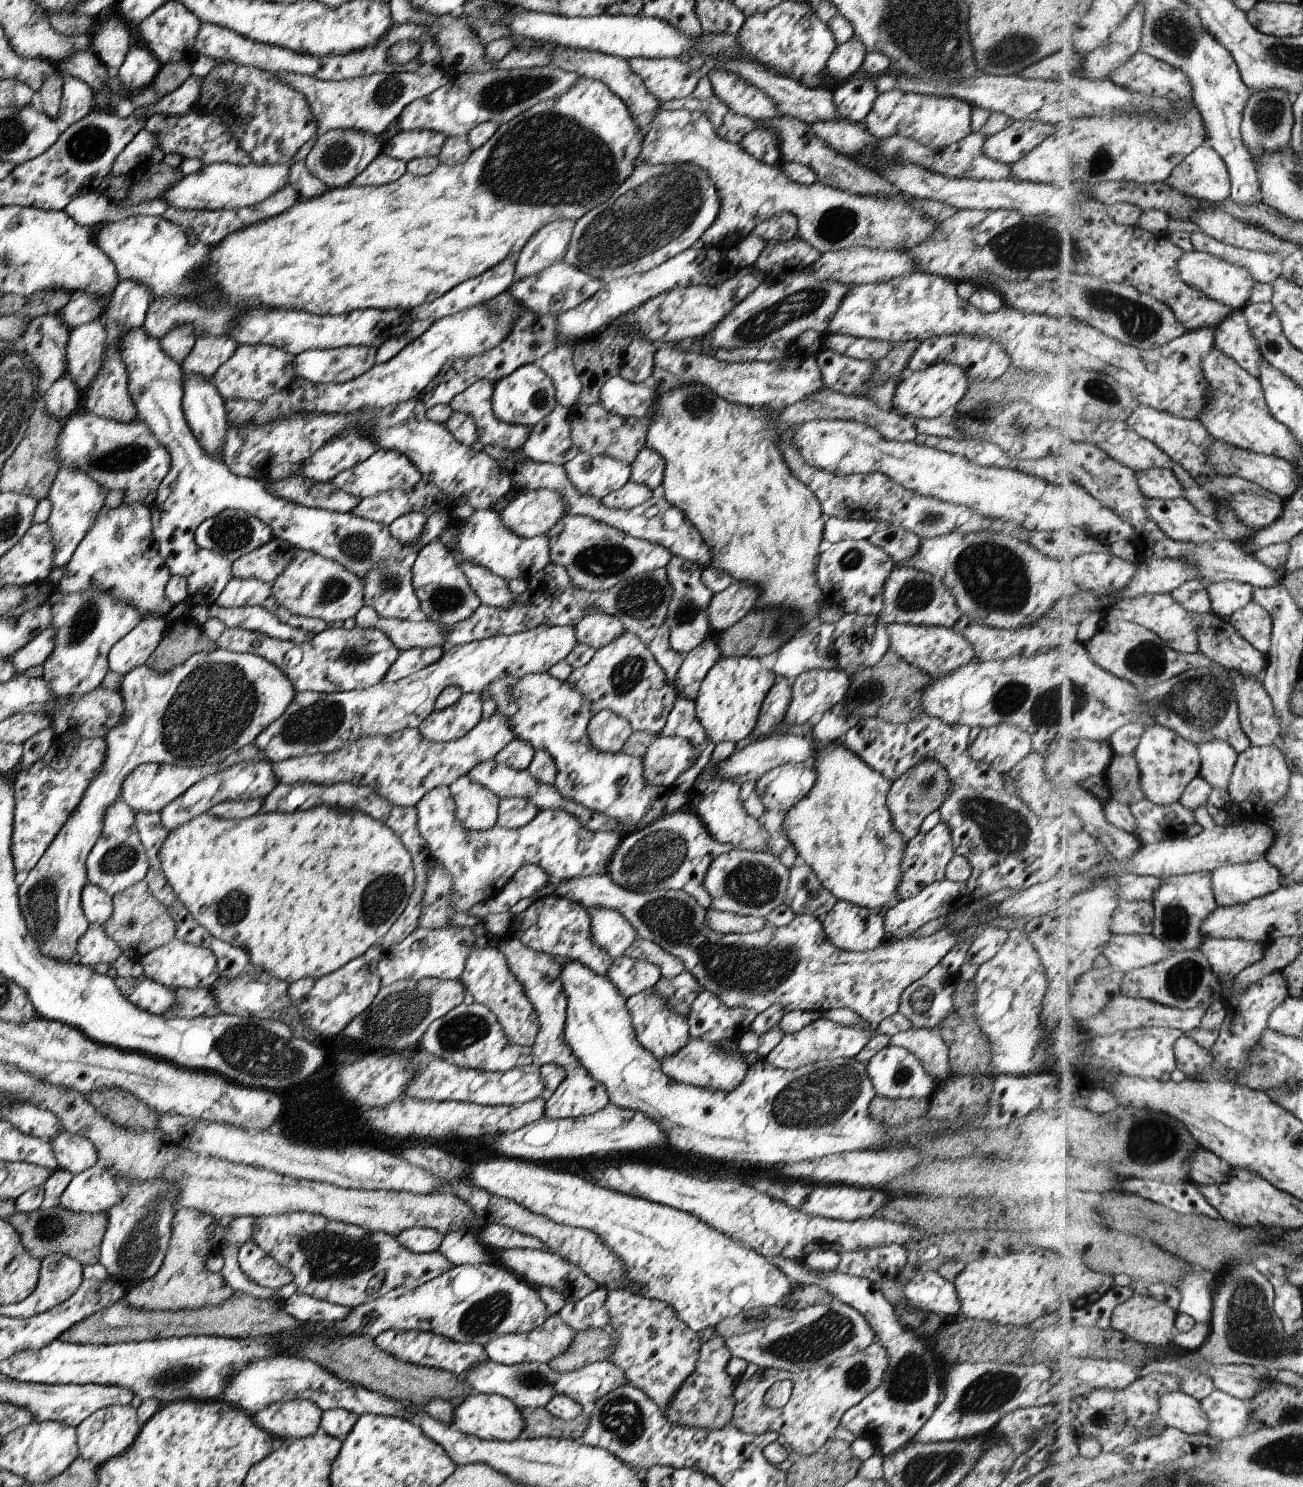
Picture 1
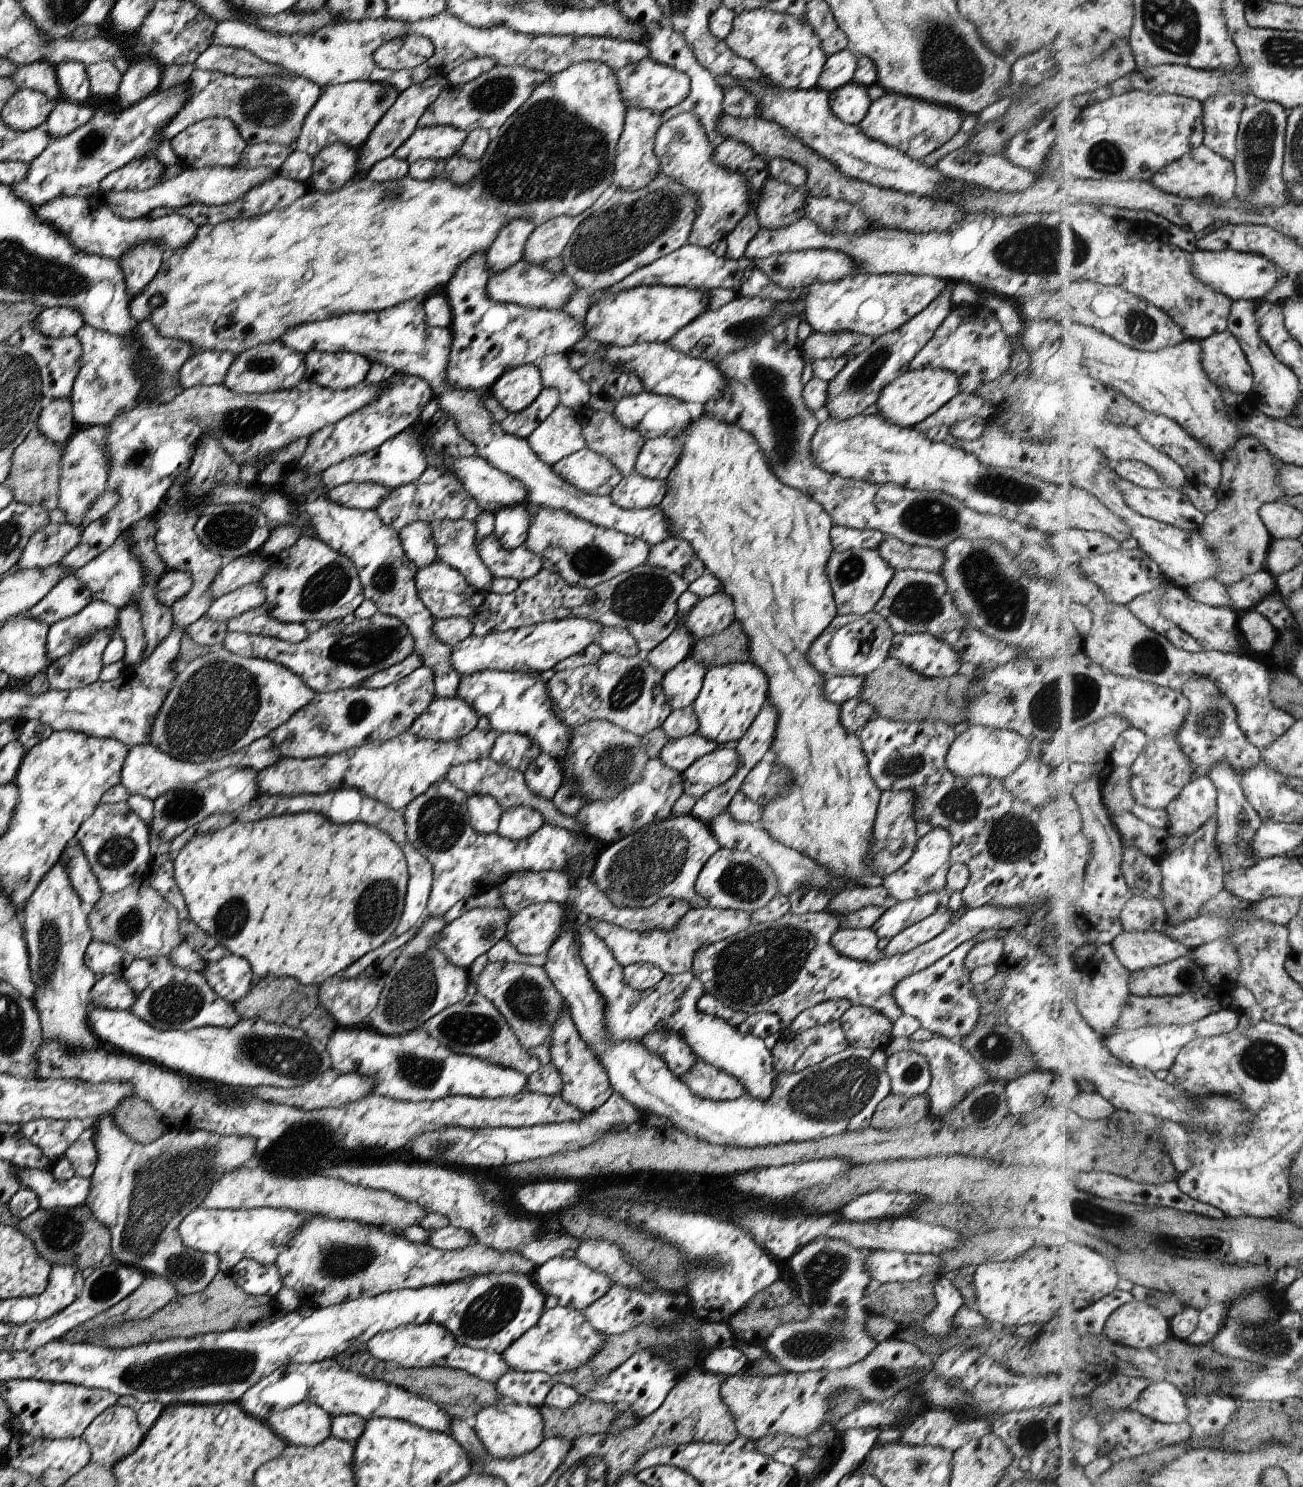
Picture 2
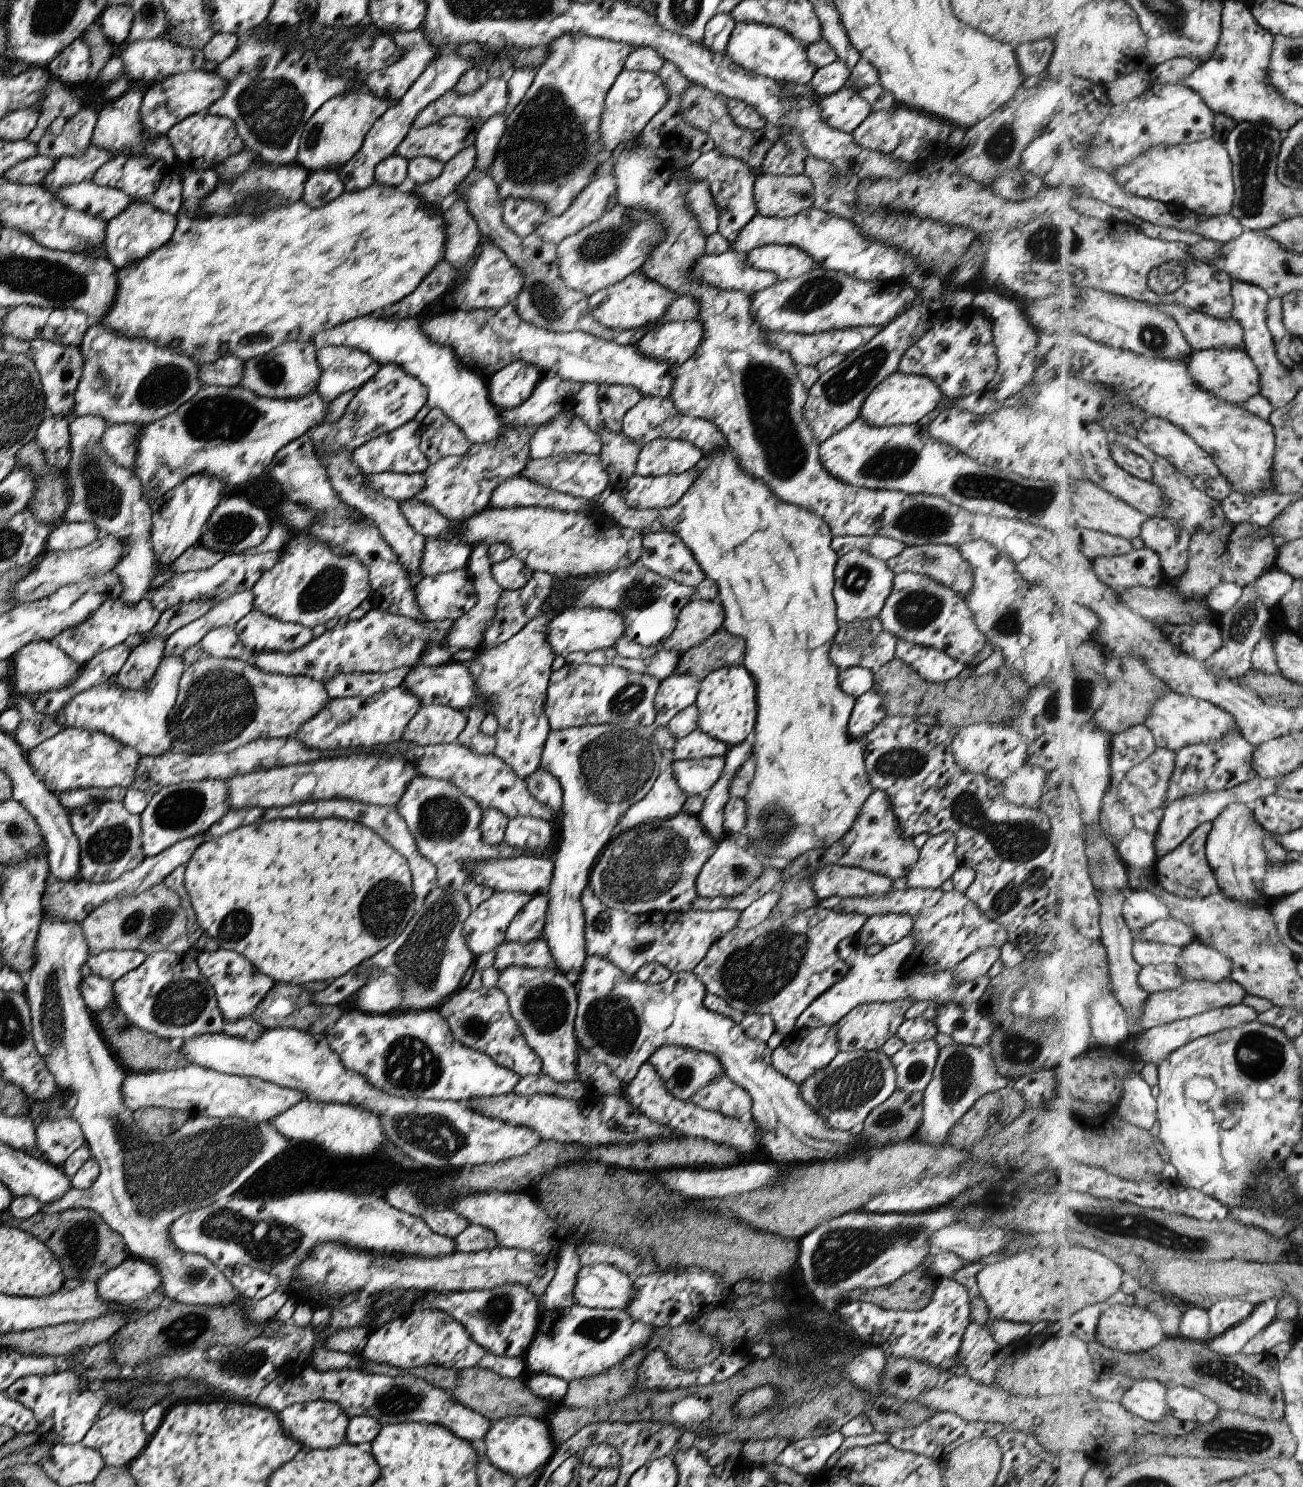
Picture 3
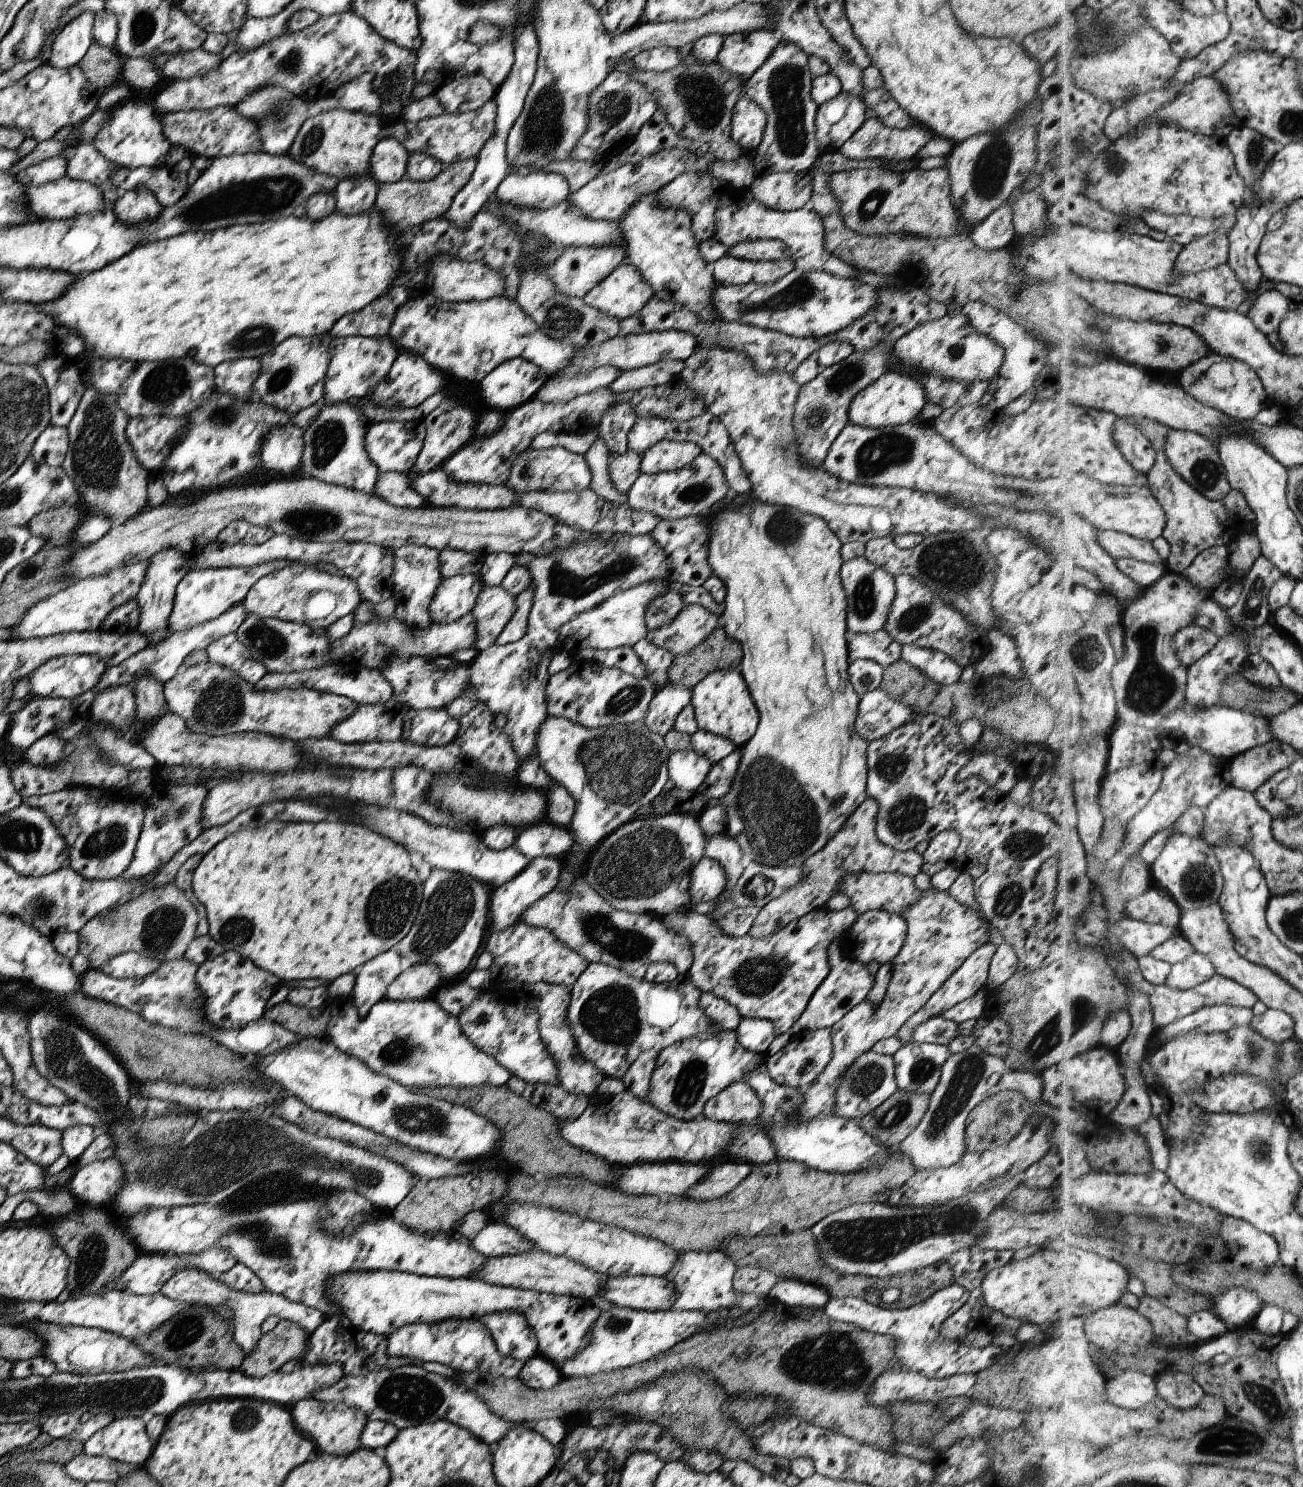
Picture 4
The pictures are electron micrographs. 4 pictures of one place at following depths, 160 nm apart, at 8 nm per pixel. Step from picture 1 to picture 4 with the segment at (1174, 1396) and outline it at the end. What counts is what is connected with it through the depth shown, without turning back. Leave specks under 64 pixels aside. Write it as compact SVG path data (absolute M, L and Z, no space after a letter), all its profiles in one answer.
M1127 1370L1115 1377L1107 1378L1106 1382L1109 1402L1123 1408L1143 1408L1157 1396L1155 1380L1143 1372Z

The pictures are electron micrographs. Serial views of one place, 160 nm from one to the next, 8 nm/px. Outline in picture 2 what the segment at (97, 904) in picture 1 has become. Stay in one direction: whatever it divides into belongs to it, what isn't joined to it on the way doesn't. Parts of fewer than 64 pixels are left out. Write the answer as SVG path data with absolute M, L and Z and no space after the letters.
M75 841L67 843L58 861L64 866L69 882L80 898L81 905L89 909L97 902L102 892L80 844Z

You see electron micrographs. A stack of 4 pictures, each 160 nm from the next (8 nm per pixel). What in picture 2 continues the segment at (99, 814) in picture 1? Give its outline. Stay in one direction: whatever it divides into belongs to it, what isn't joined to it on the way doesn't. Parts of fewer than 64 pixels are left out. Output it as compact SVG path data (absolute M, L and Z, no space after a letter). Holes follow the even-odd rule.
M127 603L117 610L118 626L117 634L124 640L124 655L122 659L126 666L126 672L131 673L135 666L142 660L142 650L146 640L140 623L142 612L137 605ZM222 646L188 661L175 675L172 687L157 711L150 731L149 744L175 757L192 763L217 760L227 753L251 744L260 736L273 732L293 713L307 705L315 696L301 678L284 666L255 657L240 657ZM57 861L39 881L37 888L27 899L21 914L23 940L28 954L28 967L34 984L32 1003L38 1014L40 1038L42 1042L55 1041L67 1053L81 1053L102 1046L88 1025L89 989L95 984L93 973L85 966L83 955L89 941L92 940L87 926L86 908L73 890L64 866Z

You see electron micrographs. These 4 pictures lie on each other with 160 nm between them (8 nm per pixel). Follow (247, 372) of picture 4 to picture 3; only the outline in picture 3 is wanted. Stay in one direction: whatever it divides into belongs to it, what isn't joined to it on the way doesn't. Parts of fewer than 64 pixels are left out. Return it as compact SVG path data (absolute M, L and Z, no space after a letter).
M222 356L208 365L200 367L198 379L201 385L234 387L242 379L244 361L236 356Z

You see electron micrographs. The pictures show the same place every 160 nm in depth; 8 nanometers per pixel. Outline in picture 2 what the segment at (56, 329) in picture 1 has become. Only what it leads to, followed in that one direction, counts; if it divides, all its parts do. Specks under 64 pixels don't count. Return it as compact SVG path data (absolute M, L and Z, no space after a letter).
M25 325L7 336L5 344L20 348L26 355L29 355L40 371L40 383L42 396L54 401L55 399L67 399L72 389L75 376L80 366L78 364L82 350L80 342L75 335L70 337L51 338L45 336L34 326Z

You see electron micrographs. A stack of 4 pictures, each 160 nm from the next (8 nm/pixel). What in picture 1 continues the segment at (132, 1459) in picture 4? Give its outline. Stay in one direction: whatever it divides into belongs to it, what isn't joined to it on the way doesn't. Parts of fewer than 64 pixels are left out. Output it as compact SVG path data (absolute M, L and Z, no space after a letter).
M129 1404L109 1405L97 1409L74 1427L78 1454L86 1461L93 1461L99 1466L109 1458L121 1454L135 1440L140 1427L141 1424L136 1417L136 1409Z

